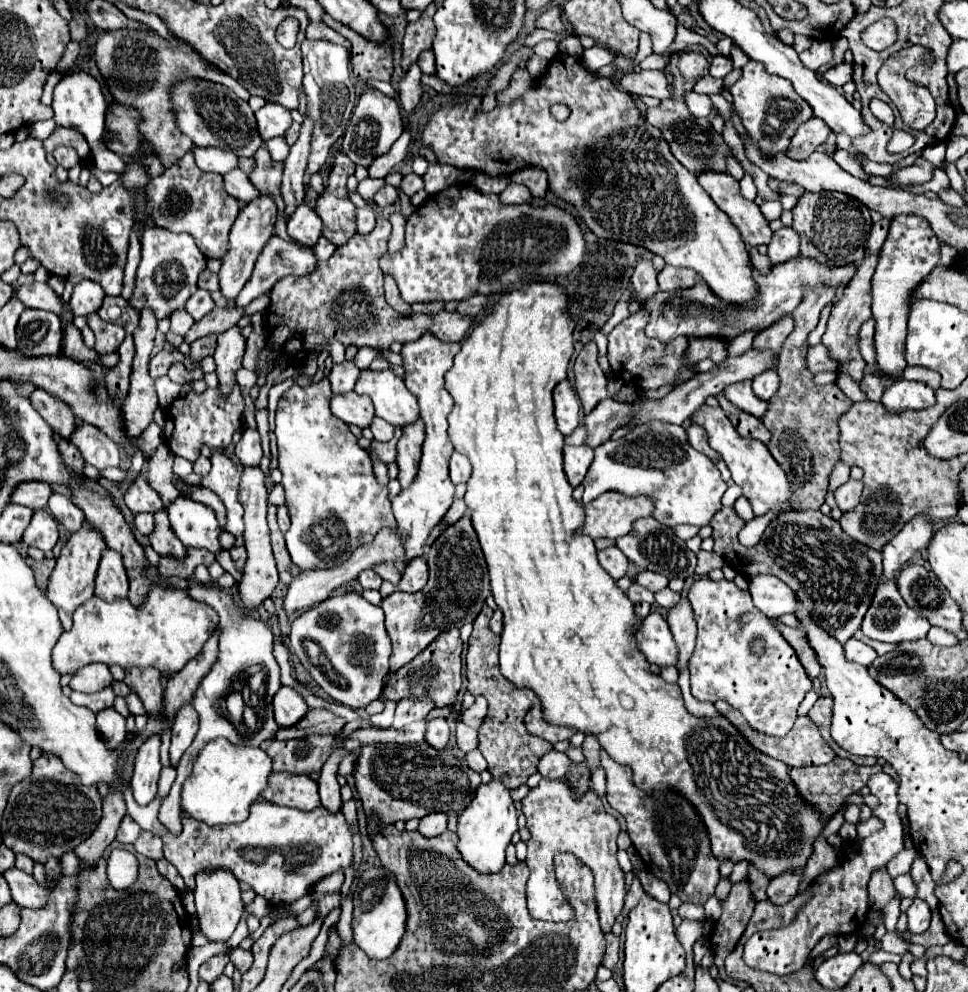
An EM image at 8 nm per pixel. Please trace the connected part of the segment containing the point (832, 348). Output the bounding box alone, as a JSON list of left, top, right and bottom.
[823,218,891,382]

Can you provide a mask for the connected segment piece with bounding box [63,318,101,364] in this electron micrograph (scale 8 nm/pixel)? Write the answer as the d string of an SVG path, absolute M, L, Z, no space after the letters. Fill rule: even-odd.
M73 318L67 320L65 324L65 336L63 336L63 356L71 358L71 360L77 360L77 362L85 362L85 364L95 364L101 356L87 348L83 344L83 336L79 334L79 330L75 328L73 324Z

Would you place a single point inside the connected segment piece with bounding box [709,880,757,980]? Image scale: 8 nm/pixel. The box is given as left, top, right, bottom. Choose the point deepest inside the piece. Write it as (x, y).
(737, 908)

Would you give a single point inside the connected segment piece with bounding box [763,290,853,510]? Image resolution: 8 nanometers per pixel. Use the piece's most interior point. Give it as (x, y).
(802, 417)

